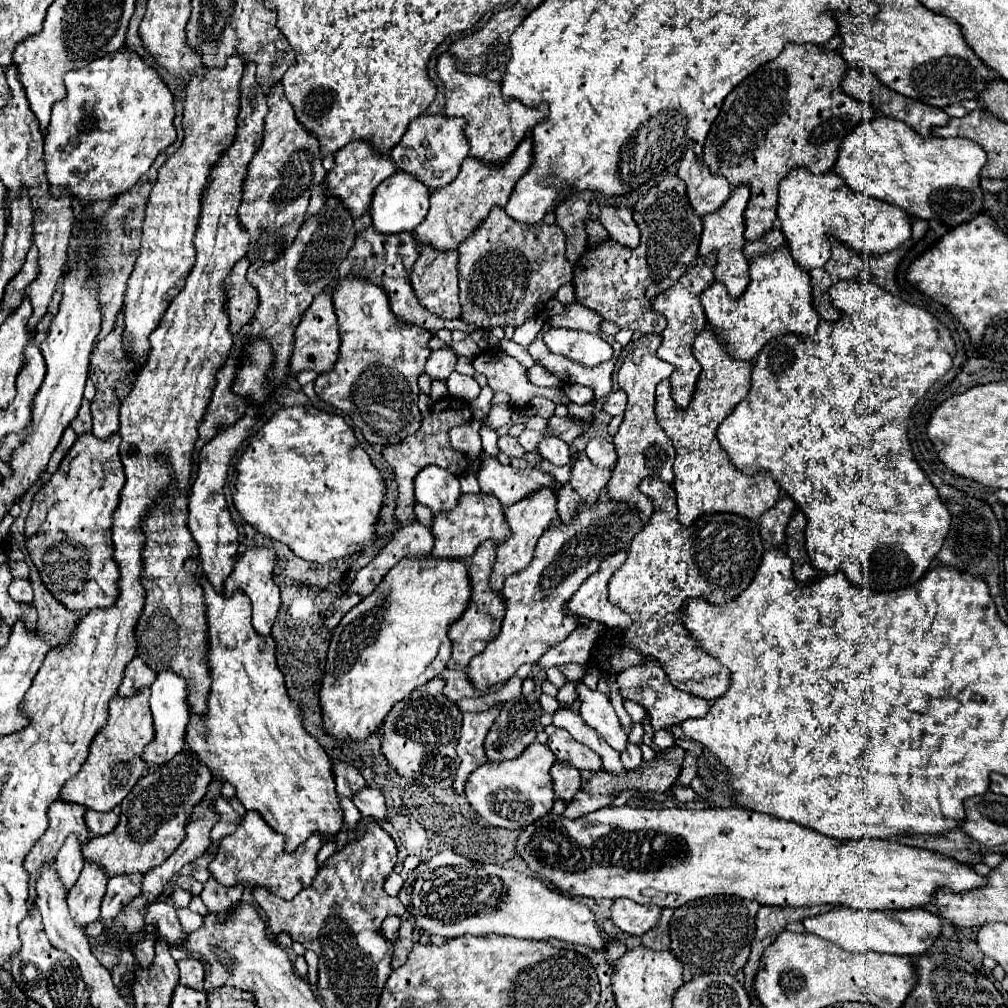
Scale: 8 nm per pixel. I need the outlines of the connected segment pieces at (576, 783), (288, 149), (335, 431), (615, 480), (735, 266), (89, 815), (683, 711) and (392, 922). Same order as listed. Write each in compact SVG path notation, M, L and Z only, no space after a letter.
M555 762L551 768L551 776L555 780L555 796L573 800L575 792L581 786L581 776L573 766L561 766L561 762Z
M281 82L271 86L267 94L267 106L269 114L265 116L263 144L249 164L247 180L243 184L243 200L239 206L239 220L251 234L251 248L247 252L249 260L257 256L255 244L261 240L263 230L269 230L269 234L277 240L287 238L293 242L297 230L305 222L311 188L327 174L321 166L323 154L319 140L297 122L293 106L283 94Z
M293 406L293 408L281 408L279 412L275 412L263 426L261 430L251 438L247 450L241 454L239 462L237 462L237 478L233 484L233 504L237 508L237 512L243 516L243 520L247 524L251 524L253 528L257 528L261 534L279 540L283 544L287 544L297 556L301 556L303 560L309 562L317 562L317 564L327 564L333 560L341 560L347 558L351 554L363 552L367 546L371 546L377 538L375 534L375 524L377 524L377 516L379 510L385 502L385 482L381 472L373 466L373 462L369 460L369 454L359 446L353 428L339 416L339 414L329 414L325 410L313 408L313 406Z
M647 334L641 336L629 356L625 356L619 372L617 372L617 382L619 388L627 394L627 408L623 416L623 424L619 426L619 432L613 438L615 450L617 450L617 466L613 470L613 476L609 480L609 496L615 500L623 500L633 504L637 510L641 510L643 522L649 520L653 514L653 500L645 496L637 486L643 478L659 478L663 482L673 482L673 462L675 462L675 448L663 428L657 424L655 416L655 386L663 380L669 378L671 372L675 370L669 362L661 362L655 356L655 350L663 342L661 334Z
M739 184L733 188L729 200L719 210L715 210L713 214L707 214L703 218L703 234L701 234L701 244L699 244L699 256L707 256L711 250L717 250L715 280L723 282L733 298L741 296L749 284L749 260L743 258L743 244L745 244L743 212L745 212L745 206L749 204L749 196L751 196L749 186Z
M87 810L85 812L85 824L93 836L109 834L119 822L119 816L113 812L97 812L97 810Z
M647 656L641 666L633 666L629 670L621 672L617 676L617 684L619 684L621 696L625 700L633 700L647 710L647 714L651 716L651 726L655 730L669 728L673 724L681 724L683 720L689 720L689 718L703 718L709 710L709 700L699 698L689 692L681 692L675 686L671 686L661 662L657 662L657 658L653 658L653 656Z
M389 916L389 918L385 918L385 920L383 920L383 926L381 926L383 936L385 936L387 940L391 940L391 942L393 942L393 940L397 938L399 924L401 924L401 918L397 918L397 916Z

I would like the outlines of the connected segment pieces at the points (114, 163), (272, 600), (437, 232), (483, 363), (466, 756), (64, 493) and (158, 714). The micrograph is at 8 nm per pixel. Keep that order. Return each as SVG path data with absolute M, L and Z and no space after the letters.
M121 48L89 62L89 66L67 72L65 88L67 94L61 102L55 102L45 134L47 178L55 196L59 196L61 188L67 188L75 198L81 200L81 204L119 196L121 192L129 190L149 170L157 154L177 138L173 126L175 104L171 90L161 80L159 72L147 66L145 60L129 48Z
M257 546L257 548L247 548L243 554L235 558L233 572L225 580L225 596L231 596L233 590L241 588L253 602L253 628L267 636L271 632L271 626L277 618L279 606L281 606L281 590L273 580L273 568L277 564L277 554L273 554L273 548L267 546Z
M525 138L521 146L513 152L513 158L505 162L505 166L485 166L485 162L477 162L477 158L467 156L457 178L443 186L441 190L431 192L431 208L425 216L425 222L413 230L417 244L433 244L437 250L455 250L473 230L475 226L485 220L493 206L505 206L511 190L515 188L517 180L531 168L533 164L533 138Z
M487 348L481 352L475 360L473 366L477 372L485 374L489 380L489 386L497 392L503 390L511 396L511 406L525 406L533 396L547 396L553 402L563 402L567 404L567 396L561 388L541 388L533 386L527 378L527 370L515 362L509 354L501 352L499 348Z
M503 702L491 706L489 710L483 712L463 712L463 730L461 730L461 740L457 746L457 754L461 756L461 766L457 770L457 778L453 782L453 788L461 794L467 776L477 770L481 764L487 762L485 750L483 750L483 740L495 722Z
M91 432L81 434L67 452L67 456L63 458L57 472L35 494L25 524L27 550L31 554L33 564L39 568L45 586L61 604L83 614L91 608L113 606L119 592L117 588L119 568L113 560L111 544L111 516L119 504L119 492L125 482L123 464L119 460L119 442L121 442L119 434L113 434L107 440L95 438Z
M171 670L157 672L157 678L151 684L151 700L149 700L151 714L153 714L153 720L155 720L155 740L143 752L143 760L151 764L149 772L153 772L159 764L171 760L185 746L183 736L185 736L187 720L189 720L185 698L187 698L187 686L185 686L185 680L179 674L173 674Z

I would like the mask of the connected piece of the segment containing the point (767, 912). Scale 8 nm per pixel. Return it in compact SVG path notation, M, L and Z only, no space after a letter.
M821 904L821 906L811 906L811 908L791 908L791 906L761 906L755 918L757 924L757 932L755 932L755 940L751 946L751 956L749 962L745 966L745 978L747 984L745 988L749 992L753 992L753 976L759 968L759 958L763 954L763 950L783 932L787 922L795 922L795 920L803 920L809 916L817 916L823 912L829 912L833 906L831 904Z

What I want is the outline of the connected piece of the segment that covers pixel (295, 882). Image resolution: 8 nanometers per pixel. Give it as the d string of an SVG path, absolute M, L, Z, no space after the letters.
M247 812L243 822L237 826L237 830L229 836L225 836L217 848L215 858L209 864L209 872L213 878L223 886L235 886L239 882L251 884L251 886L267 886L273 894L281 898L293 898L297 892L313 884L313 878L317 876L317 852L323 846L321 834L311 834L307 842L303 842L295 852L285 850L285 838L273 828L261 820L257 812Z

